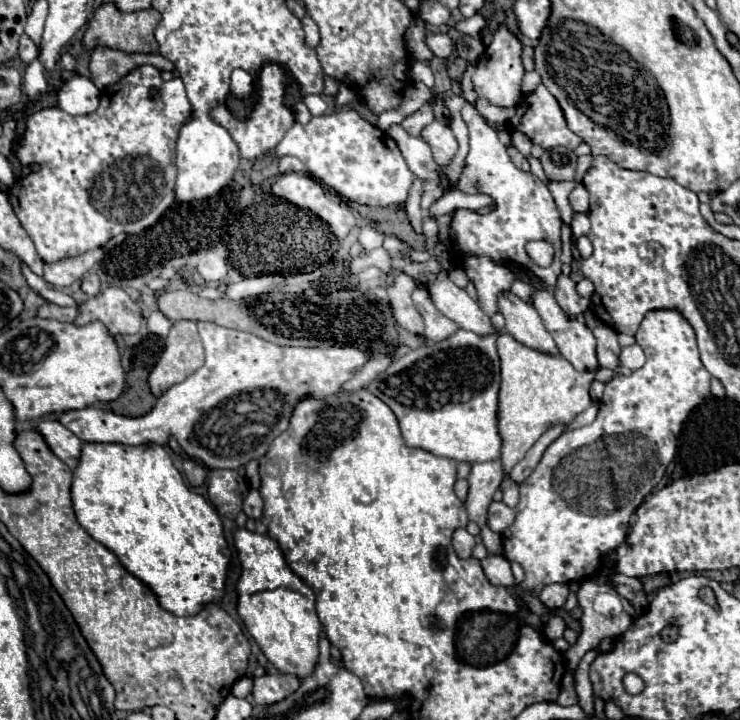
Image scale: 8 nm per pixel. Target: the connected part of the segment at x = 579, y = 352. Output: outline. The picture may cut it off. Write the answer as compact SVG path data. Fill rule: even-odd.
M536 289L532 293L532 305L554 337L560 355L566 357L574 369L596 369L596 339L592 331L584 323L570 319L550 291Z

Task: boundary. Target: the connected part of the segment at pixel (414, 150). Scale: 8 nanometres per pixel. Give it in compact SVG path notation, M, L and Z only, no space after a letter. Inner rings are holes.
M392 125L388 135L396 141L402 157L408 163L408 169L422 181L438 179L442 167L434 161L430 145L422 137L410 137L400 125Z

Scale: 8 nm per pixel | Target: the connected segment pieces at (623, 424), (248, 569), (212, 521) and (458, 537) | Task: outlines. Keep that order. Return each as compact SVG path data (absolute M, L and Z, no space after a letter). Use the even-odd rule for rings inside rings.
M650 311L644 321L640 323L640 329L636 333L636 343L640 343L640 347L646 353L646 363L644 367L632 371L632 373L614 373L612 381L606 383L604 395L600 399L600 409L598 415L594 419L594 423L574 429L574 431L566 431L562 433L546 451L544 457L540 459L538 467L534 469L534 473L520 485L520 501L516 505L516 521L512 523L512 527L508 527L508 533L504 537L504 557L508 561L516 561L522 565L526 577L522 581L522 589L528 591L538 591L550 583L580 583L586 579L592 579L596 575L596 571L600 569L602 557L608 555L610 551L614 551L618 545L622 545L622 541L626 539L626 531L630 527L630 517L636 511L636 507L644 501L646 495L652 493L652 489L662 481L666 467L672 463L674 455L676 455L676 445L678 445L678 435L682 429L684 419L688 417L688 413L704 401L704 397L710 395L710 373L704 369L700 355L698 355L698 347L696 347L696 335L694 329L690 327L690 323L678 313L678 311Z
M238 529L234 533L234 543L242 563L242 575L236 585L238 615L242 617L248 633L280 673L294 675L298 679L310 677L318 665L318 641L322 635L314 591L294 571L290 571L274 539Z
M84 443L80 465L74 469L72 503L78 523L98 543L108 547L136 579L152 589L162 609L174 615L198 615L206 605L218 603L224 597L230 549L224 539L222 521L202 495L186 487L164 447Z
M456 529L454 531L454 537L452 537L452 545L458 553L460 559L466 559L472 555L472 549L476 545L476 539L466 531L466 529Z

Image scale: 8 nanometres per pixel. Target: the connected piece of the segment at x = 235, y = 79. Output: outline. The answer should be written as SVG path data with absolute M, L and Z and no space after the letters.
M236 69L232 73L232 83L230 83L230 93L236 97L236 99L246 99L250 97L254 91L254 83L252 83L252 77L244 71L244 69Z

